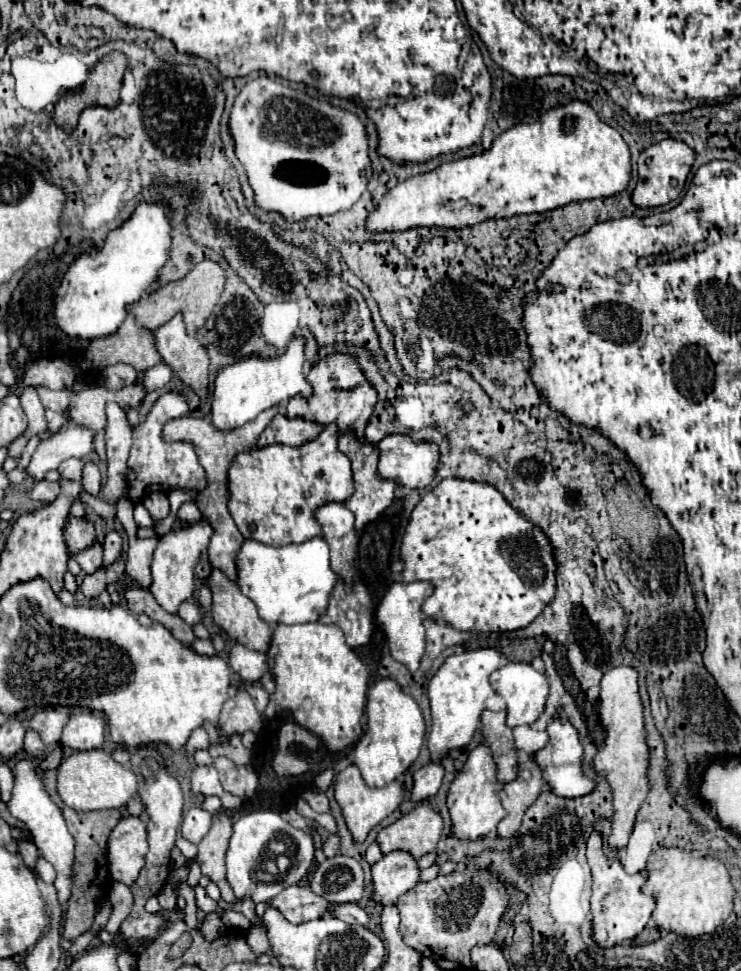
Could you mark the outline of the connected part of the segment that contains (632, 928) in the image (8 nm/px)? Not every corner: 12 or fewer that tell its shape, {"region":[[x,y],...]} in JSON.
{"region":[[588,838],[594,940],[622,944],[644,930],[656,900],[646,870],[628,874]]}

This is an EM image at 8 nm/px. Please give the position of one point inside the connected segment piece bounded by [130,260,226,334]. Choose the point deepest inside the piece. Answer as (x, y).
(195, 295)

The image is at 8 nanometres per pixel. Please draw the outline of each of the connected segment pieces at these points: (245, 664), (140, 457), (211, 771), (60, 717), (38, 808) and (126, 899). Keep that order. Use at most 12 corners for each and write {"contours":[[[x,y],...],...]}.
{"contours":[[[242,644],[230,666],[244,682],[258,682],[270,668],[264,652]],[[166,392],[134,428],[128,496],[208,486],[192,442],[166,442],[164,424],[190,412]],[[212,764],[194,768],[192,790],[218,796],[222,806],[236,806],[236,798],[222,790]],[[40,710],[28,726],[44,744],[58,744],[68,714]],[[30,758],[14,768],[8,810],[72,896],[74,838]],[[114,882],[110,902],[114,910],[104,930],[118,932],[132,910],[134,898],[124,884]]]}

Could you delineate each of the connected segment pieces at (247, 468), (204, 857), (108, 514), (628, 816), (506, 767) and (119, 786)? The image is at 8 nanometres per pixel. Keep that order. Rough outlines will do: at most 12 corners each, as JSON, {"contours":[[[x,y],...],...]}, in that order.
{"contours":[[[338,426],[300,448],[240,452],[228,508],[244,538],[322,536],[314,512],[346,502]],[[220,808],[198,844],[202,876],[236,902],[226,882],[224,856],[240,810]],[[80,494],[80,500],[90,504],[104,520],[116,518],[116,504],[102,498]],[[638,670],[600,688],[608,736],[594,756],[614,794],[608,842],[624,848],[650,792],[650,746]],[[482,712],[482,734],[498,764],[496,778],[518,776],[518,756],[506,712]],[[104,750],[58,766],[58,794],[78,812],[138,798],[134,772]]]}

